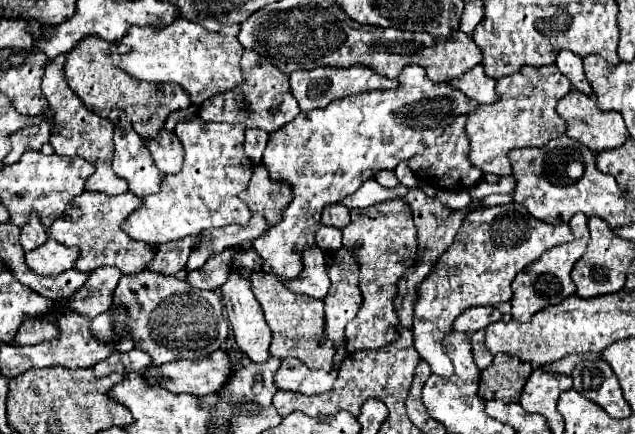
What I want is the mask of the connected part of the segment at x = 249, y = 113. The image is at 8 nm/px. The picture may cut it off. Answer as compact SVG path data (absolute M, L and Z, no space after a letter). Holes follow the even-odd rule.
M245 52L241 58L241 72L245 76L243 84L235 86L229 92L209 98L199 106L199 116L205 122L241 124L247 130L261 128L265 132L273 132L273 130L281 128L283 124L291 122L299 114L297 100L293 98L293 94L289 90L289 78L285 74L277 72L277 68L273 68L263 56L259 56L255 52ZM287 92L289 92L289 100L287 100ZM231 108L247 108L247 110L231 110Z

